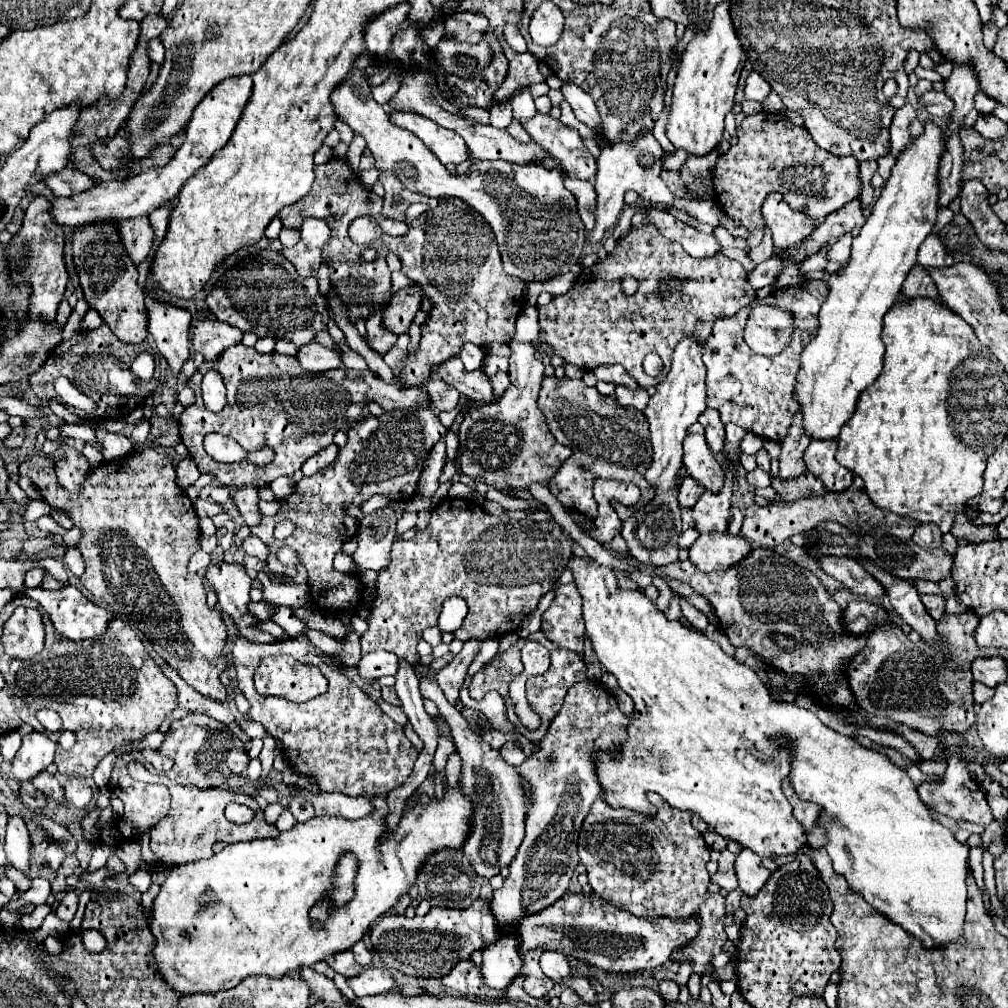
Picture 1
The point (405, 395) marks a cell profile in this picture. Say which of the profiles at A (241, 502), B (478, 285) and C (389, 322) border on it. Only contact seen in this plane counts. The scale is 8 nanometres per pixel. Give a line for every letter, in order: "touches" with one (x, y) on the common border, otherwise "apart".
A: touches (245, 487)
B: touches (413, 386)
C: apart

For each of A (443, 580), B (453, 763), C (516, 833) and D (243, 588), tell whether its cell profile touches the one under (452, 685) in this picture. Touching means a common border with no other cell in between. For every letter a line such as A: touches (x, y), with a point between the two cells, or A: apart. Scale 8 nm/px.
A: touches (472, 638)
B: apart
C: touches (443, 692)
D: apart

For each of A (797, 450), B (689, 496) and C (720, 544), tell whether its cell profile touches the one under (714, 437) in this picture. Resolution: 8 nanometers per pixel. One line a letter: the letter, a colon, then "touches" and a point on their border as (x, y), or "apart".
A: apart
B: apart
C: apart

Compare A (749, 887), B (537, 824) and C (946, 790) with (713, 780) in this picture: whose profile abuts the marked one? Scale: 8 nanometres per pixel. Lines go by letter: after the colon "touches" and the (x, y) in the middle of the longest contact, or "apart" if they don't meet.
A: touches (753, 852)
B: touches (607, 748)
C: touches (919, 797)

